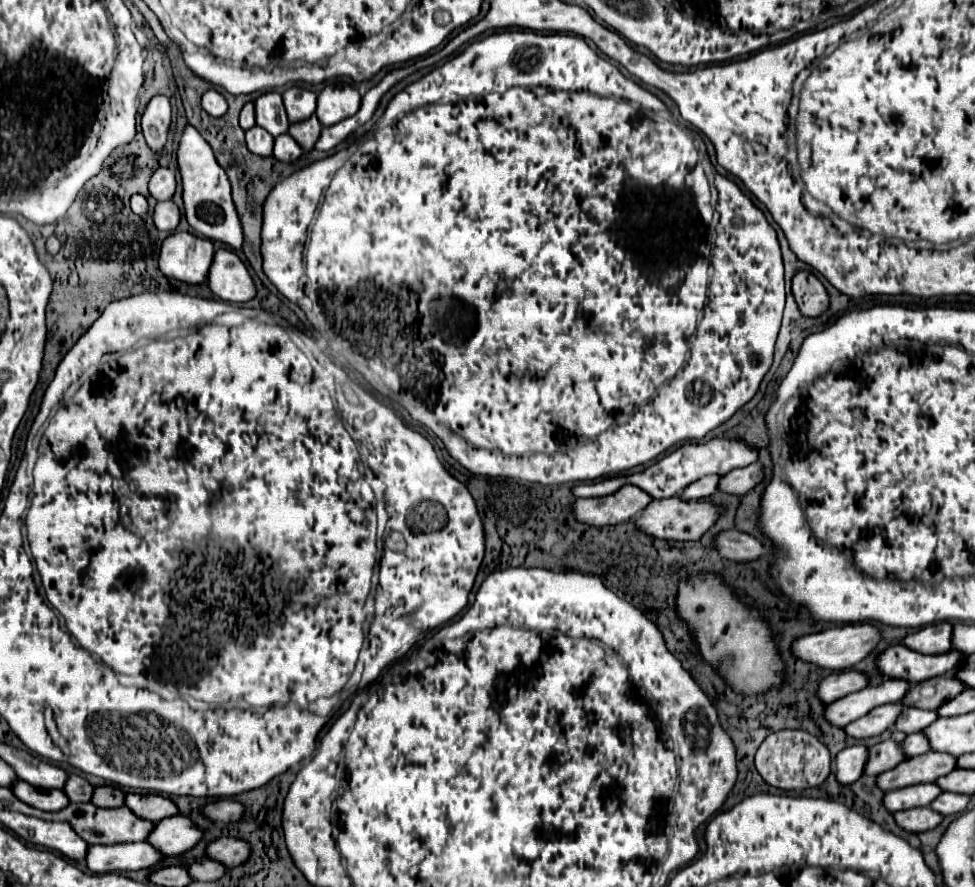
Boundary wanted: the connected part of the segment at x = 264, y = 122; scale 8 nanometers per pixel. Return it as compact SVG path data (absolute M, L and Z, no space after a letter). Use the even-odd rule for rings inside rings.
M279 92L261 94L255 100L255 118L257 118L257 126L267 130L273 138L287 134L289 130L289 120L287 120Z

